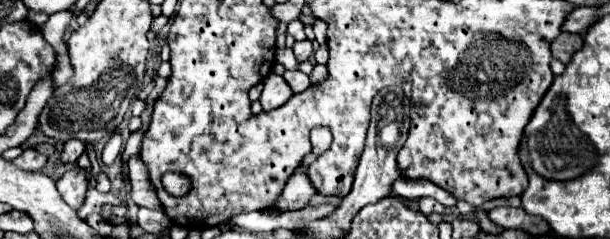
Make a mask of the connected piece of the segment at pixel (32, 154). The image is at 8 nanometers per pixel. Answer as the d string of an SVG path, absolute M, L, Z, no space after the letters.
M29 148L21 154L21 168L25 168L25 170L41 170L45 166L45 162L47 162L47 156L39 154L37 150Z

